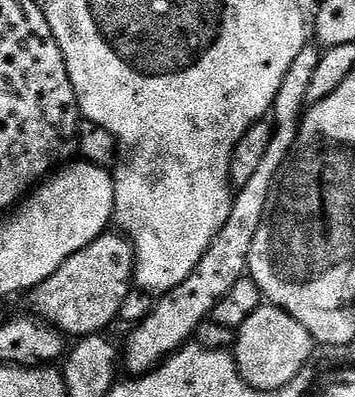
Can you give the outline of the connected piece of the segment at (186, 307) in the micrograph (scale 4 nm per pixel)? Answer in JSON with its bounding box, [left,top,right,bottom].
[127,43,320,375]

